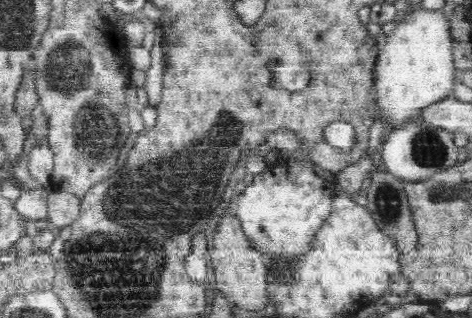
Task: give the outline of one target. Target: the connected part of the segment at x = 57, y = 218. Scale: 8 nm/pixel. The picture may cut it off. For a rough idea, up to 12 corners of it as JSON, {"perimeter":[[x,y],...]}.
{"perimeter":[[50,187],[46,219],[59,229],[80,214],[78,196]]}

